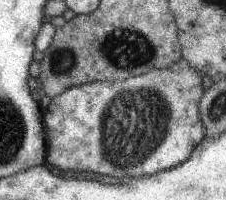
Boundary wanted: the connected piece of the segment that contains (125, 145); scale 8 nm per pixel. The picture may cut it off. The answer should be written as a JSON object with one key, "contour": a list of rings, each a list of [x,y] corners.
{"contour":[[[181,58],[179,61],[172,63],[169,67],[153,68],[144,74],[131,76],[124,80],[115,82],[100,82],[86,83],[80,86],[68,87],[59,95],[56,95],[48,107],[43,110],[44,126],[47,140],[47,155],[46,163],[55,165],[59,169],[65,171],[93,171],[93,173],[101,173],[101,175],[111,175],[117,179],[125,179],[125,177],[140,178],[141,176],[150,176],[155,172],[165,171],[183,163],[189,159],[193,148],[206,137],[206,127],[203,125],[200,116],[201,101],[204,96],[202,85],[203,73],[194,70],[186,58]]]}

